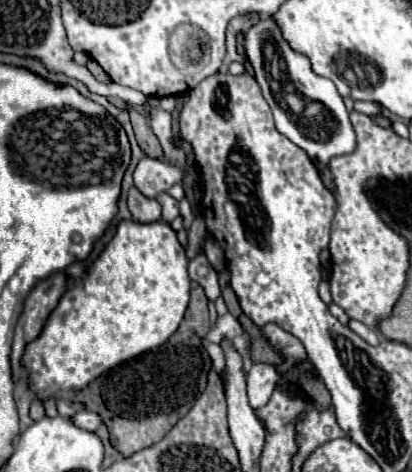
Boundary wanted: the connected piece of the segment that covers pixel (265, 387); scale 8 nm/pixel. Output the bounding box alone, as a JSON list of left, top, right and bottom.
[247,364,279,408]

